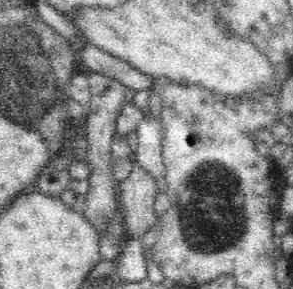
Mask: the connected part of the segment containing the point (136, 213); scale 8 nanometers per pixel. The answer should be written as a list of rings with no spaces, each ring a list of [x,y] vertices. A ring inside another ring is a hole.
[[[133,159],[133,173],[125,179],[125,181],[119,181],[121,189],[123,189],[123,195],[119,197],[119,203],[123,205],[125,209],[125,225],[127,225],[127,239],[137,239],[137,237],[145,237],[145,233],[151,231],[151,227],[155,227],[159,223],[159,215],[155,213],[155,193],[157,193],[157,179],[151,177],[149,173],[145,173],[139,165],[139,161]]]

